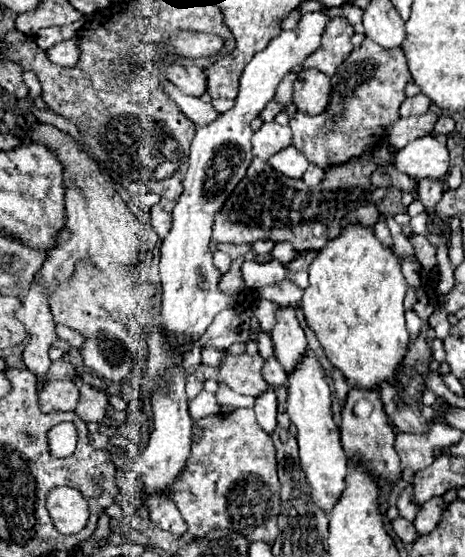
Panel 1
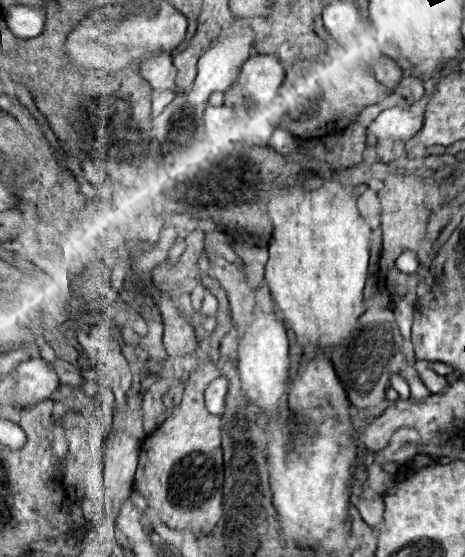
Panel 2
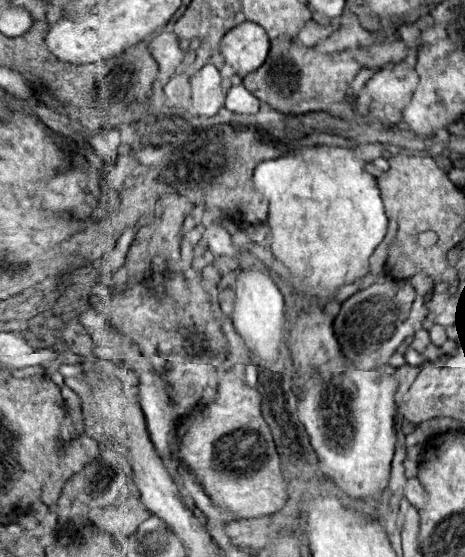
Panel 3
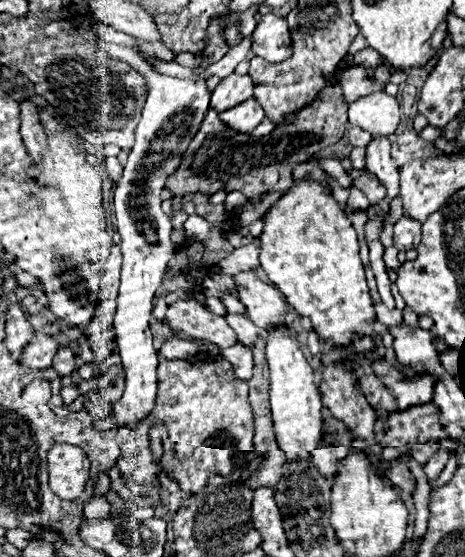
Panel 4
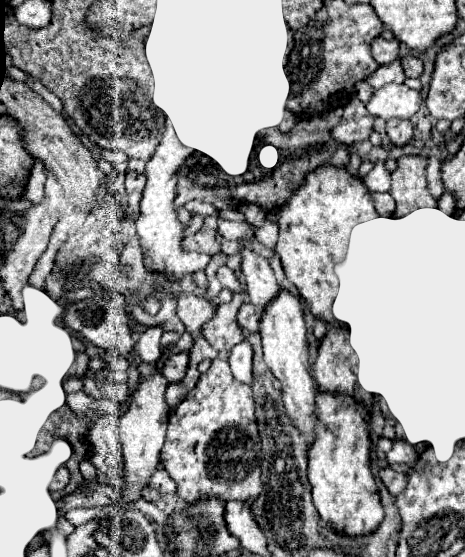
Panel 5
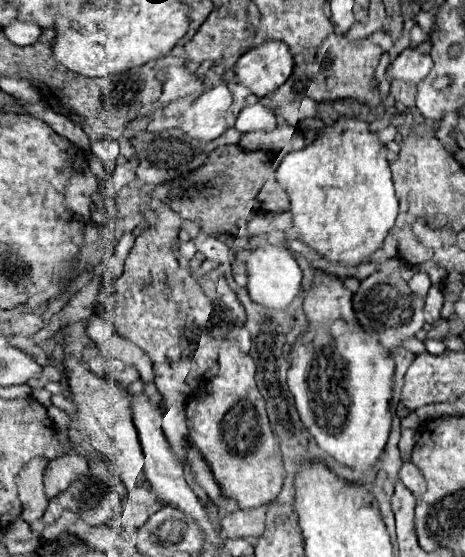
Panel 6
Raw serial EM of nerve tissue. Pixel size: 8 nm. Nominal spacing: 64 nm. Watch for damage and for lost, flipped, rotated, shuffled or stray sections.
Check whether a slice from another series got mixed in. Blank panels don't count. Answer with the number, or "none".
none

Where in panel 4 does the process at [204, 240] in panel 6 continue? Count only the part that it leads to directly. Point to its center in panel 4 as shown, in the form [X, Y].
[266, 307]

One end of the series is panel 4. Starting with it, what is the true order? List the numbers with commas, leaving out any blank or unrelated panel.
4, 1, 5, 2, 3, 6

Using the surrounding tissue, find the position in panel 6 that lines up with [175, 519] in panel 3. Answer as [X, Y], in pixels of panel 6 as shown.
[189, 509]

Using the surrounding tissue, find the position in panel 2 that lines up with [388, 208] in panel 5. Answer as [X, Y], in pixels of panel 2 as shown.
[376, 233]

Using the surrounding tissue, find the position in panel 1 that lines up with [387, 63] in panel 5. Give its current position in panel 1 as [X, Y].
[419, 115]

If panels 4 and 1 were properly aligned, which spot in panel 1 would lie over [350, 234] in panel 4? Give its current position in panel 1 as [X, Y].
[398, 290]

